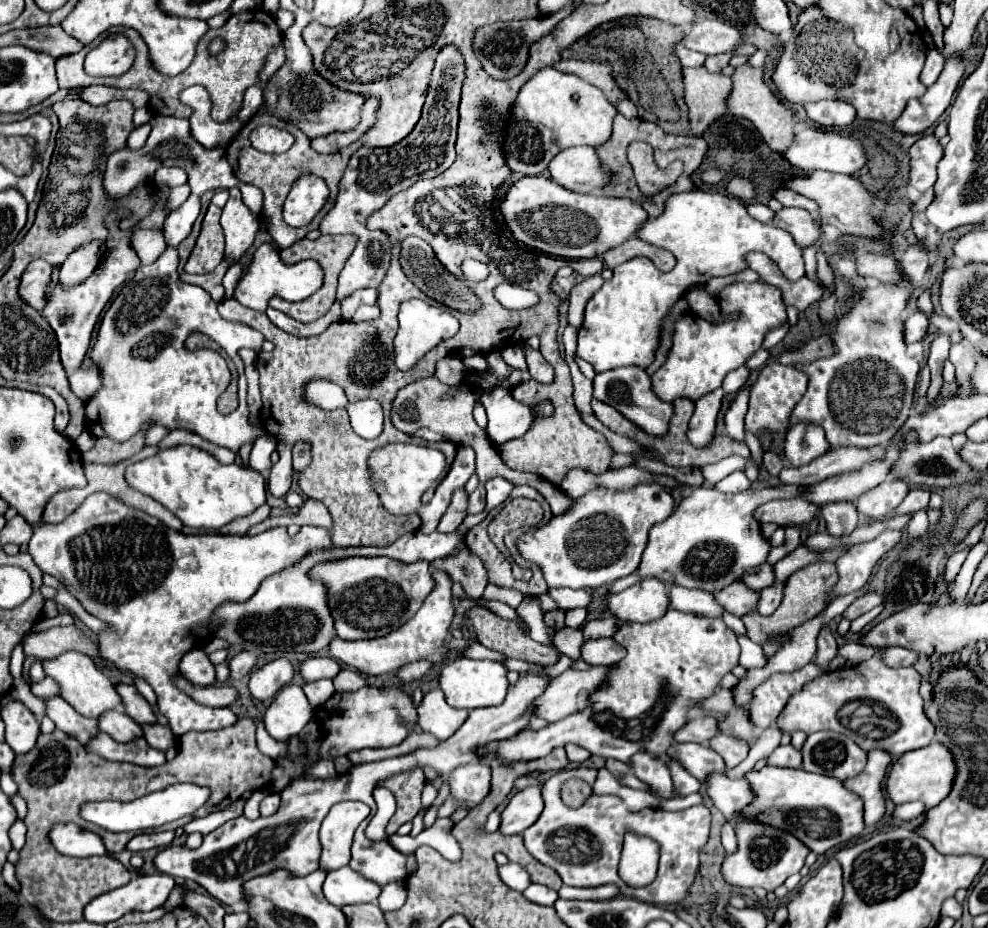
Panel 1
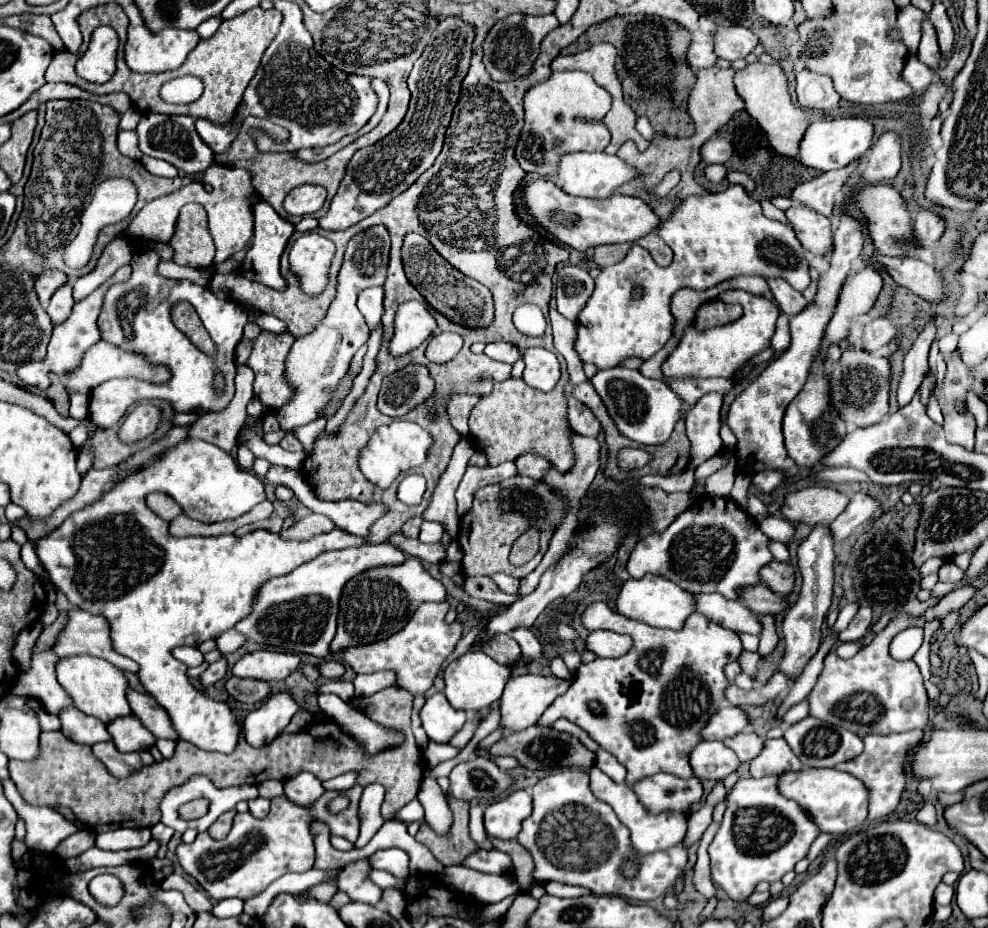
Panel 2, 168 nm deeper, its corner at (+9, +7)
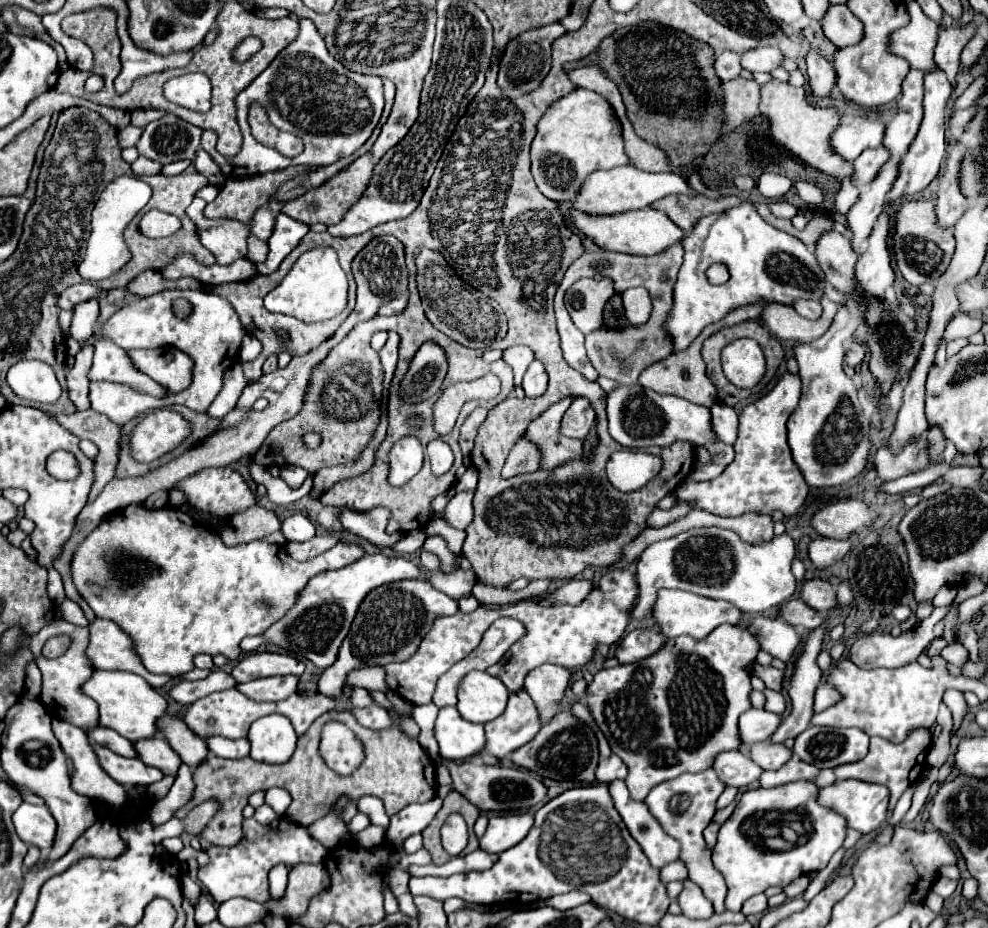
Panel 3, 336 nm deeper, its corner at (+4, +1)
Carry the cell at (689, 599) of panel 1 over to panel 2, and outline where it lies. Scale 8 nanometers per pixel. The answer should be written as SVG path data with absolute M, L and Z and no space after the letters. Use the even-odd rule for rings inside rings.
M719 593L697 595L697 611L707 615L711 621L715 621L719 625L725 625L727 629L731 629L735 633L761 635L761 631L763 631L759 615L755 615L743 603L729 601L725 597L721 597Z

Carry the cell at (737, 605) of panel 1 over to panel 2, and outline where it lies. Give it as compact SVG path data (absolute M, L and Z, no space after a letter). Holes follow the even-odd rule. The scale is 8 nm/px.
M757 585L757 587L745 589L741 593L741 603L759 615L779 615L787 609L785 599L777 593L773 593L767 585Z

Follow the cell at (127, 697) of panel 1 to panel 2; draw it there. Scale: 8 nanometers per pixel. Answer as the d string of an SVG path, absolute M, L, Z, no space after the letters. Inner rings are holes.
M129 691L127 695L129 695L129 705L131 705L133 713L141 719L141 723L157 739L169 737L171 741L179 741L177 731L173 729L173 723L169 721L169 715L151 695L143 695L143 693L137 693L137 691Z

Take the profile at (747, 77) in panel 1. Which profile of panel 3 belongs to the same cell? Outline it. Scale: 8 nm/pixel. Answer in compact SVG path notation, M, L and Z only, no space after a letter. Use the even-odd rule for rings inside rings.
M772 79L764 85L760 85L760 113L770 121L770 133L772 137L784 145L792 155L796 155L802 163L834 177L850 177L852 163L846 163L844 159L838 159L838 155L832 155L828 149L830 131L838 125L838 111L834 107L816 107L808 101L806 91L802 87L794 87L788 81Z

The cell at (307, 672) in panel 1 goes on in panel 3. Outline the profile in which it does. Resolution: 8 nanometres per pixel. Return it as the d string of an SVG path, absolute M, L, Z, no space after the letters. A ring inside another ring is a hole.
M362 667L354 669L348 673L346 683L350 687L364 687L368 691L386 691L386 681L384 681L384 671L382 667Z

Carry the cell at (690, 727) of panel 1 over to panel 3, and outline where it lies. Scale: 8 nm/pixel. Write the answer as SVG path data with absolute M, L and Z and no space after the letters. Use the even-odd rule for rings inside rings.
M752 707L740 715L738 721L740 741L744 745L766 741L778 729L778 725L780 725L780 715Z

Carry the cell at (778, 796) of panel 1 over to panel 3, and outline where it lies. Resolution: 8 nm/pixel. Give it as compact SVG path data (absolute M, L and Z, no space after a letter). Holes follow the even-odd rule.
M846 779L846 781L834 781L832 785L818 789L818 803L822 807L834 809L836 813L840 813L846 821L850 829L856 829L860 833L870 833L874 829L878 829L886 817L886 807L888 807L888 789L874 785L874 783L864 783L864 781L856 781L856 779Z

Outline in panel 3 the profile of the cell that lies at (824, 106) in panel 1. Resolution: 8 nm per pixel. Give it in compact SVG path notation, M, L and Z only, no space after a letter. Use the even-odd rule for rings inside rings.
M810 51L806 57L808 65L808 83L812 89L812 95L816 99L826 99L832 95L832 89L836 85L836 71L830 61L818 57L818 51Z

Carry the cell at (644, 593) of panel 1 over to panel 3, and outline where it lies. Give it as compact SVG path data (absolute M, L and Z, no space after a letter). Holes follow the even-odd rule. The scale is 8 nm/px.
M660 589L656 603L652 605L652 619L654 623L662 629L666 637L680 637L680 635L690 635L694 639L704 639L714 627L722 623L740 623L740 611L734 609L734 605L726 601L714 601L706 599L688 591L678 591L678 589Z

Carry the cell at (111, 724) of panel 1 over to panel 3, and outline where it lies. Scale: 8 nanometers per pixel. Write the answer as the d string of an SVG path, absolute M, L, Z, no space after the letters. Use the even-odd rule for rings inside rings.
M160 735L134 741L134 749L144 765L158 767L160 771L164 771L164 775L176 775L178 763L182 763L180 757L168 745L168 741L162 739Z

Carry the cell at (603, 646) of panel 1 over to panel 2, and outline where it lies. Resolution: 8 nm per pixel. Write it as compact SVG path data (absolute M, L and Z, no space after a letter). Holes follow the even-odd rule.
M593 631L587 639L587 649L597 657L621 657L633 645L631 637L613 631Z

